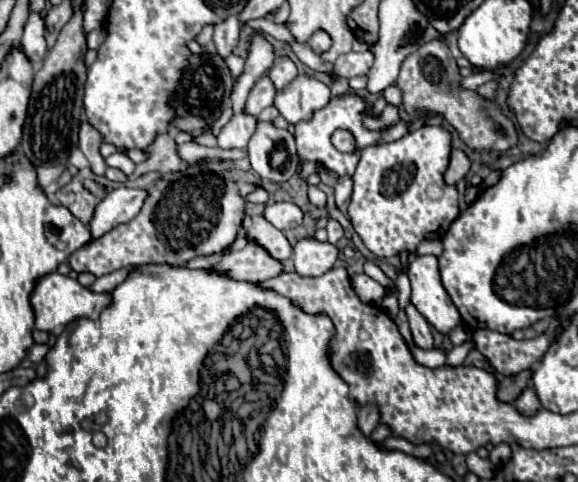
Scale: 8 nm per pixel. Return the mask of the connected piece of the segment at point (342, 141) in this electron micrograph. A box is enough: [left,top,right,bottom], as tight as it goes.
[331,130,357,152]

